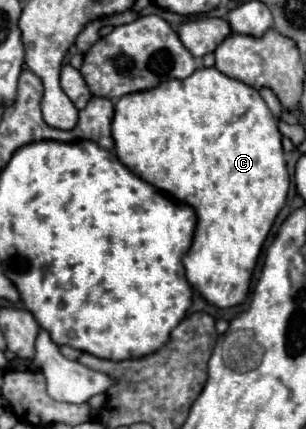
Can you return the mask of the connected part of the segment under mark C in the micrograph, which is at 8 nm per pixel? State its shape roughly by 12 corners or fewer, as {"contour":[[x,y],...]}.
{"contour":[[217,68],[115,104],[117,158],[189,204],[187,280],[245,302],[287,200],[277,120]]}

